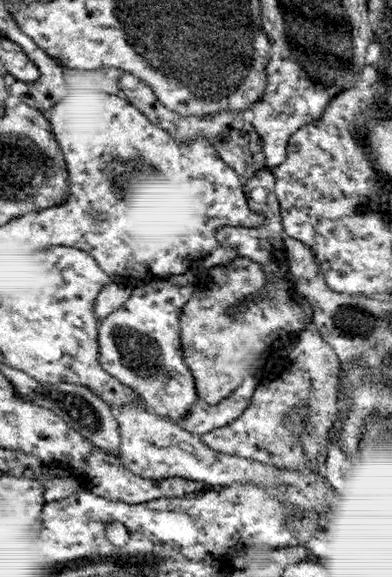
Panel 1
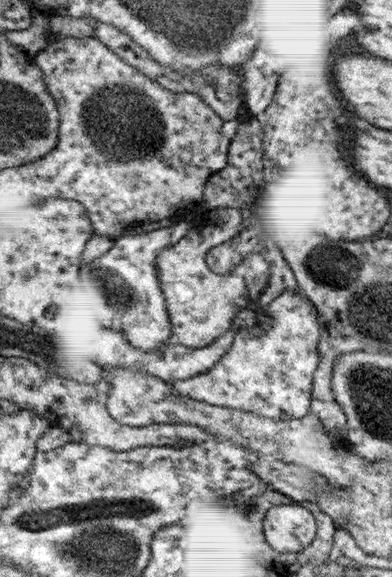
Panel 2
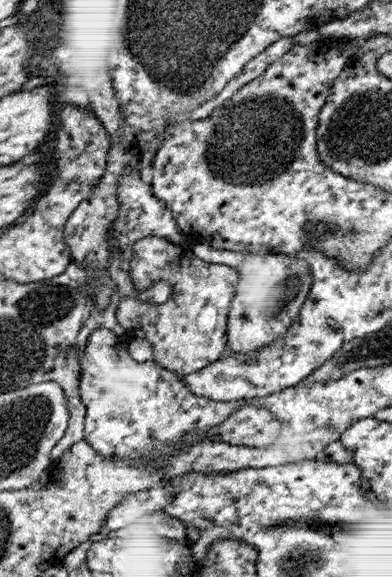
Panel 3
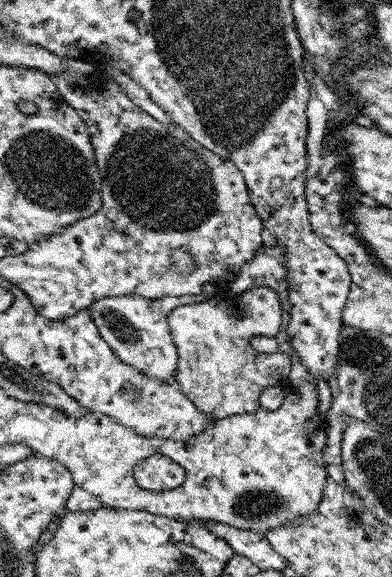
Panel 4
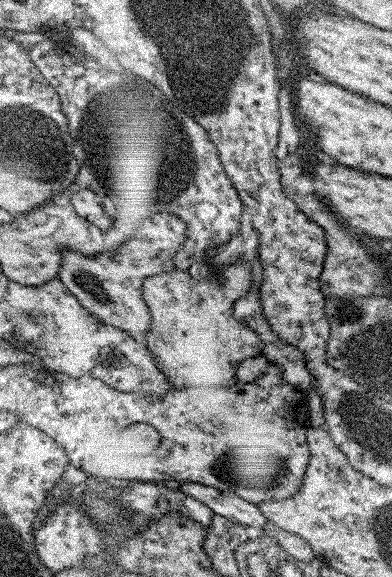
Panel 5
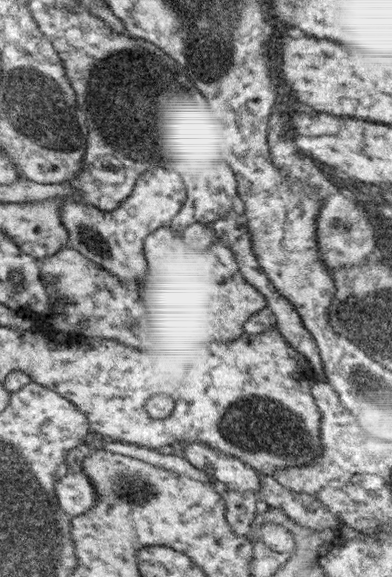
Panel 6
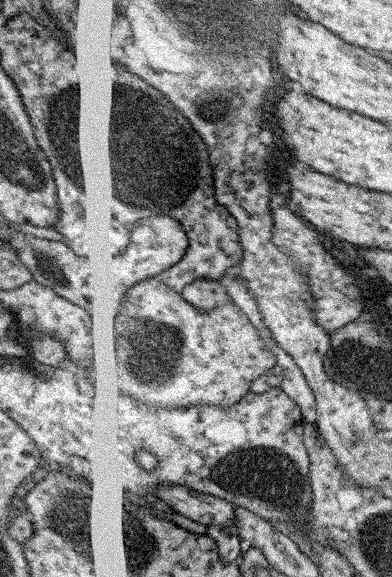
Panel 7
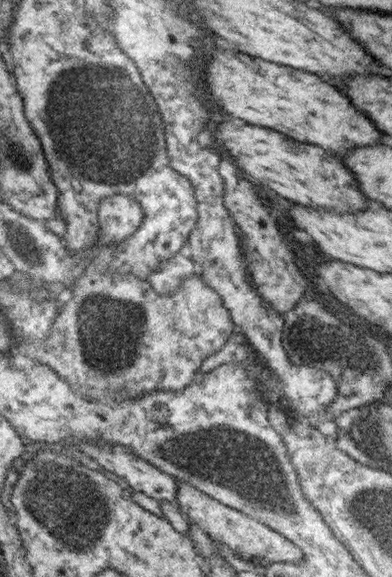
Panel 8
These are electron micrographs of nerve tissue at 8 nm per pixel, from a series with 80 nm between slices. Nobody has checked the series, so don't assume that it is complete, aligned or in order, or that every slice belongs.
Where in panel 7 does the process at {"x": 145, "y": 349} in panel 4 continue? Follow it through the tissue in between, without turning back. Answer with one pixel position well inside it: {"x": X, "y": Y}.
{"x": 157, "y": 244}

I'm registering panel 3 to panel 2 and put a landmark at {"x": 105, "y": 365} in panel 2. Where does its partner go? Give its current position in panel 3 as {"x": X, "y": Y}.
{"x": 280, "y": 383}

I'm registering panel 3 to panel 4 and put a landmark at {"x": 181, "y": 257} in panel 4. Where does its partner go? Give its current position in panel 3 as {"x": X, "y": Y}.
{"x": 235, "y": 213}

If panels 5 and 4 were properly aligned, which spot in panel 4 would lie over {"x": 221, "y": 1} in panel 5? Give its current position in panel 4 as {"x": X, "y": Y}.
{"x": 254, "y": 40}

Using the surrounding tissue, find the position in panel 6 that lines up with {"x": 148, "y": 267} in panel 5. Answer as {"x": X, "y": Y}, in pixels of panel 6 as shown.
{"x": 153, "y": 222}

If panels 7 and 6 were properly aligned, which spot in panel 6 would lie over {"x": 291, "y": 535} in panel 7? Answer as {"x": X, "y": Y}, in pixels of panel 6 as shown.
{"x": 311, "y": 491}

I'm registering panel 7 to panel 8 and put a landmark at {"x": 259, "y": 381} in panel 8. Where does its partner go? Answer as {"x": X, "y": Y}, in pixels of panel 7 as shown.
{"x": 298, "y": 402}

